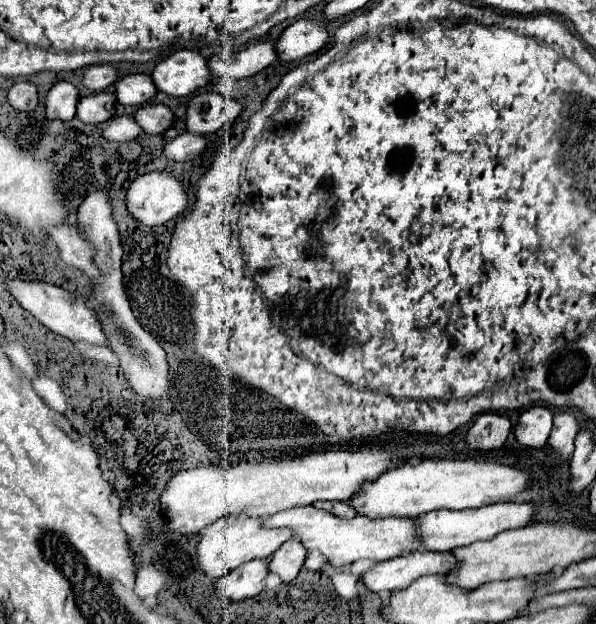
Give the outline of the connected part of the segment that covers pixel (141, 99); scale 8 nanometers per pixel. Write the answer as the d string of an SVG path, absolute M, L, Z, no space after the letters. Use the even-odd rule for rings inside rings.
M146 74L124 76L114 86L116 86L116 100L124 106L146 104L156 94L156 86L152 86L152 78Z

